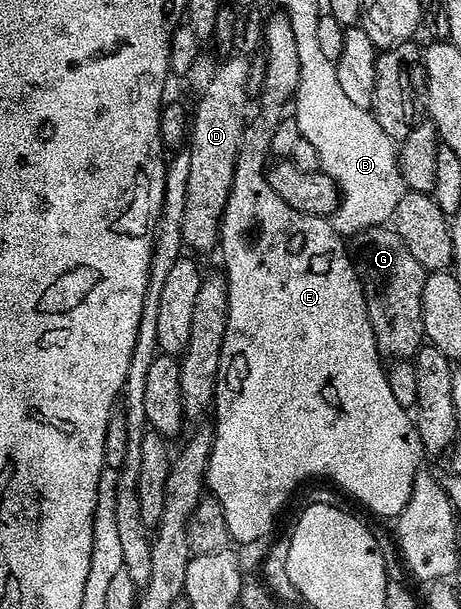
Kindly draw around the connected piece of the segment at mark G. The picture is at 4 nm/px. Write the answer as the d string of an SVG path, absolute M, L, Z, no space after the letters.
M394 227L366 228L350 237L349 251L355 262L355 270L363 284L365 306L369 322L373 326L380 357L405 360L414 357L423 347L423 319L421 318L421 294L425 290L429 272L409 254L409 246L401 242Z

